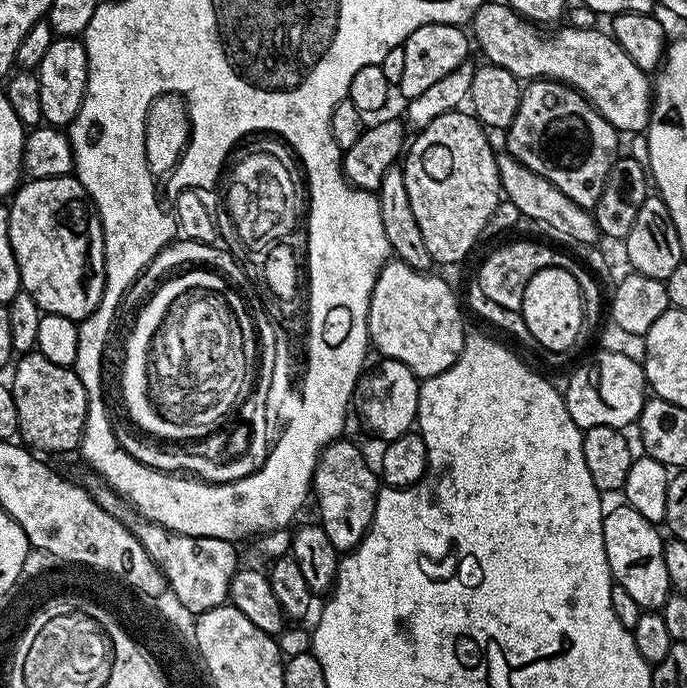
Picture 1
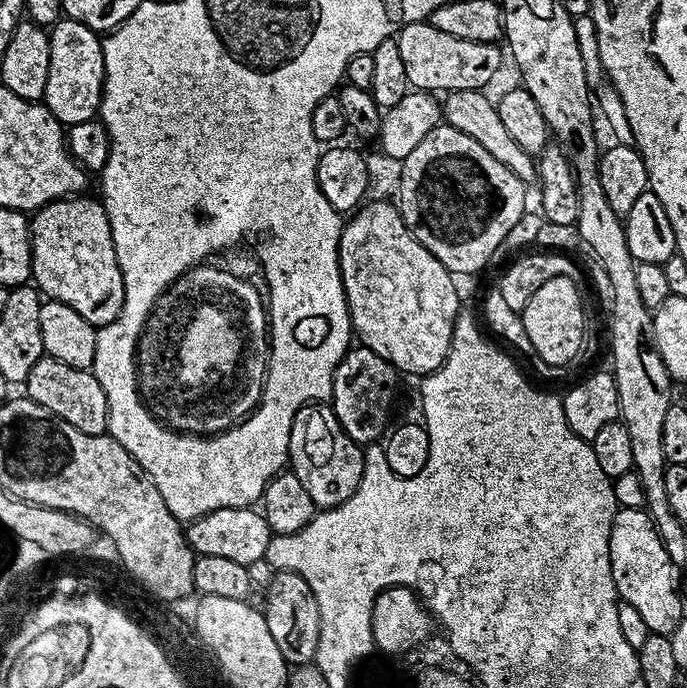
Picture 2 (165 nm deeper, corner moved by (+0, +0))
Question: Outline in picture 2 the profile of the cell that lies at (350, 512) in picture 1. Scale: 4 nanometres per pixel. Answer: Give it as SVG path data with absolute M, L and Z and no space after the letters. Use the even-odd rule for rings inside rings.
M314 402L296 411L291 423L290 468L313 499L317 509L334 508L353 496L365 468L364 451L342 430L331 405Z

